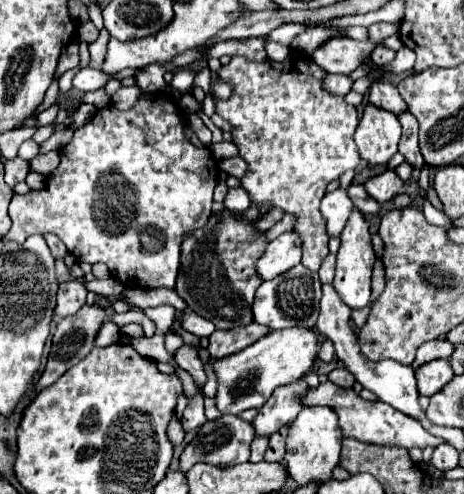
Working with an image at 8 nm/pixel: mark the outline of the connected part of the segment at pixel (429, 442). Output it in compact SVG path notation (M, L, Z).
M326 382L326 384L320 384L318 388L308 390L308 394L304 398L304 404L316 404L316 406L334 408L336 414L338 414L338 420L340 420L342 434L346 438L354 438L354 440L360 440L360 442L370 442L370 444L380 444L380 446L400 446L400 448L406 448L406 450L412 450L412 448L424 450L426 446L436 448L436 446L440 446L444 442L442 438L430 434L420 424L420 420L416 420L416 418L392 408L386 402L362 400L352 388L350 390L342 390L340 386L334 386L332 382Z

